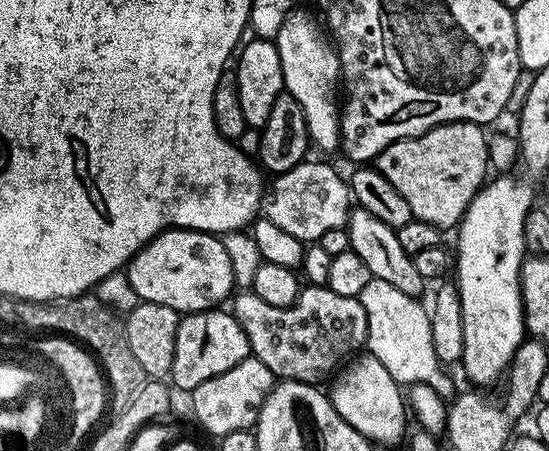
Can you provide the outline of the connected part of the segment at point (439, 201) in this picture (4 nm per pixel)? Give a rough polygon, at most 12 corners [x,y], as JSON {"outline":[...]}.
{"outline":[[449,121],[374,168],[415,220],[459,226],[489,176],[488,137]]}

